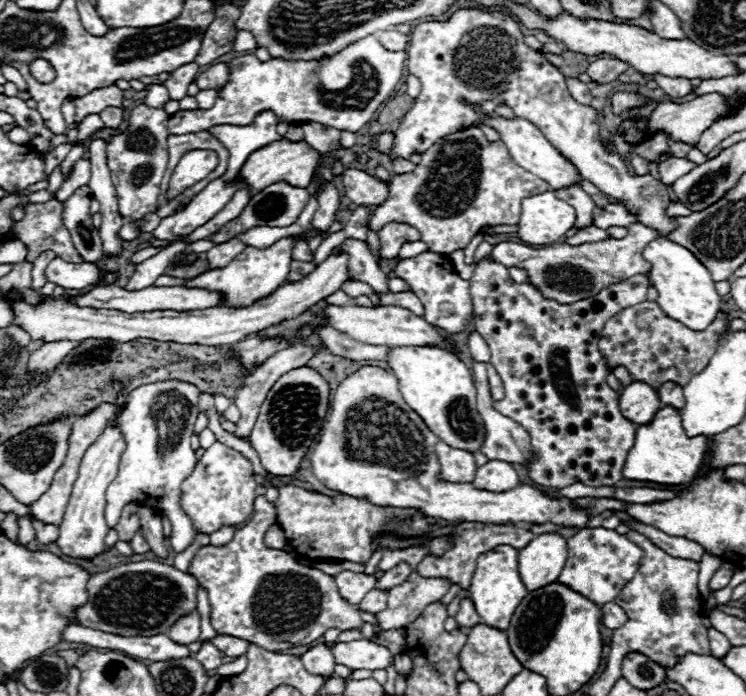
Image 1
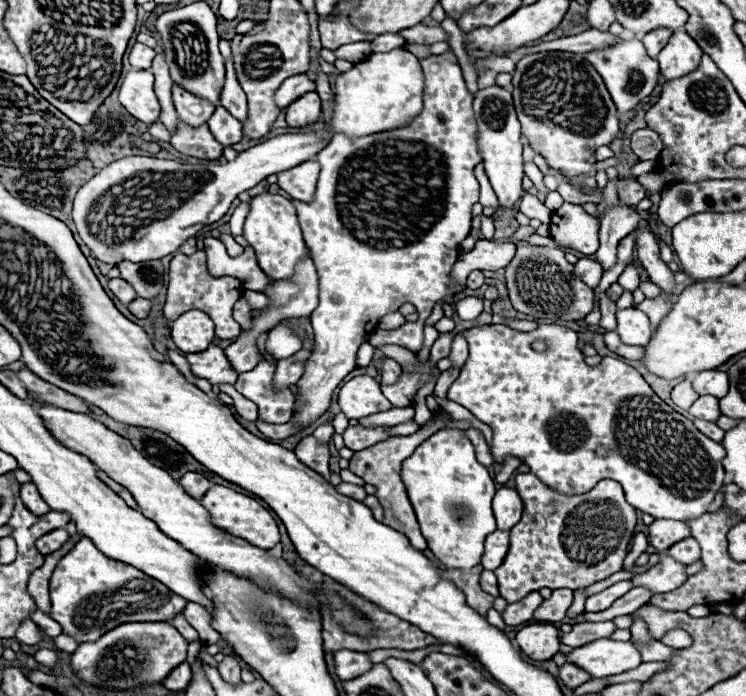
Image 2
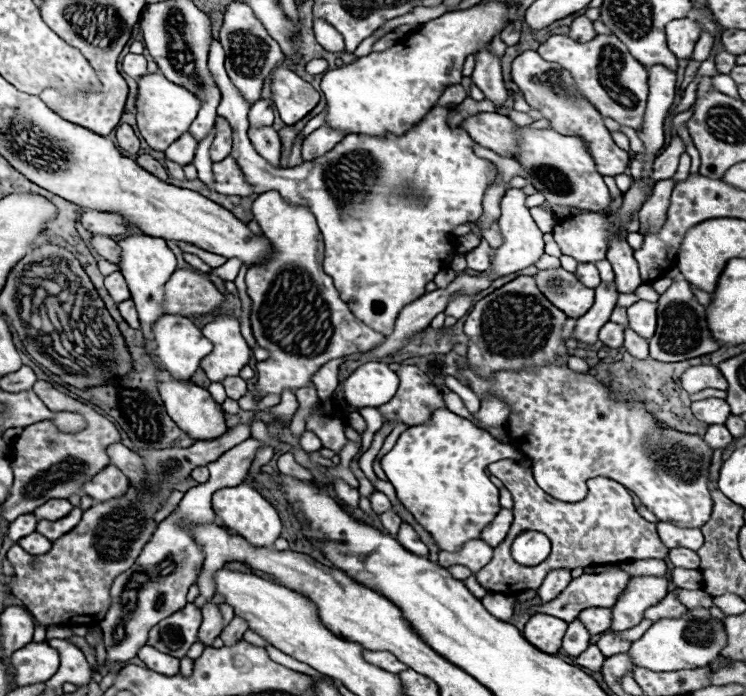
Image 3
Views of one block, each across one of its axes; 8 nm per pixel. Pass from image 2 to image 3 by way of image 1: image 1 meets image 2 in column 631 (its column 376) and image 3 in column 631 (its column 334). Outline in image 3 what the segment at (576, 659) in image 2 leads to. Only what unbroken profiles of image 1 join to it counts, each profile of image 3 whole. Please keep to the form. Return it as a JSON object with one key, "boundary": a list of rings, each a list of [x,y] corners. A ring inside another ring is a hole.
{"boundary":[[[698,608],[698,610],[688,610],[682,618],[654,622],[640,640],[632,642],[628,654],[632,662],[640,668],[652,672],[674,672],[674,670],[706,666],[708,662],[712,662],[712,658],[720,654],[724,644],[726,644],[726,634],[722,622],[714,620],[706,608]]]}

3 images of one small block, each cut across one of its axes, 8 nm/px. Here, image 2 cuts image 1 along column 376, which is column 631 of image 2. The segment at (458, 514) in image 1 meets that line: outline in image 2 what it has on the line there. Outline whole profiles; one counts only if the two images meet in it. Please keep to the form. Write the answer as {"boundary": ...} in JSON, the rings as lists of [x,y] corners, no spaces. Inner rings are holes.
{"boundary":[[[490,324],[464,330],[464,336],[470,344],[470,356],[460,376],[450,384],[448,400],[462,404],[480,422],[492,428],[492,454],[498,464],[514,456],[544,484],[562,494],[584,494],[600,480],[610,478],[624,486],[626,500],[636,510],[668,520],[702,516],[710,500],[722,488],[722,444],[704,438],[688,418],[654,394],[638,370],[622,360],[604,358],[598,366],[588,366],[576,346],[578,336],[574,330],[556,324],[540,324],[532,332],[518,332],[504,324]],[[536,338],[548,342],[548,352],[530,348]]]}

